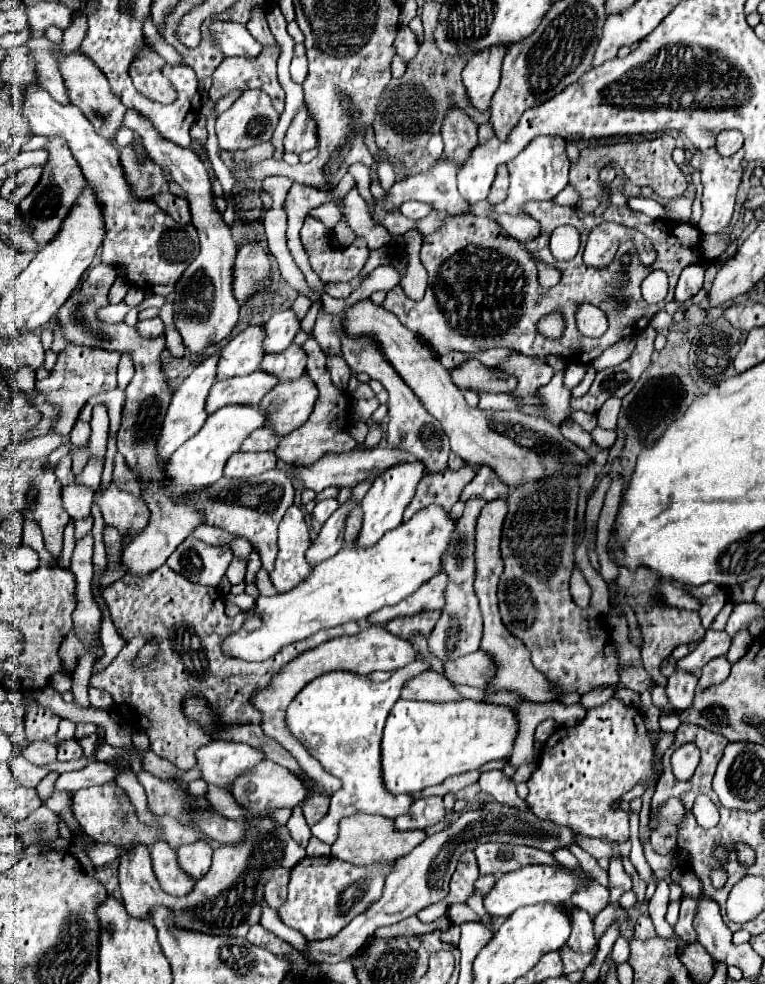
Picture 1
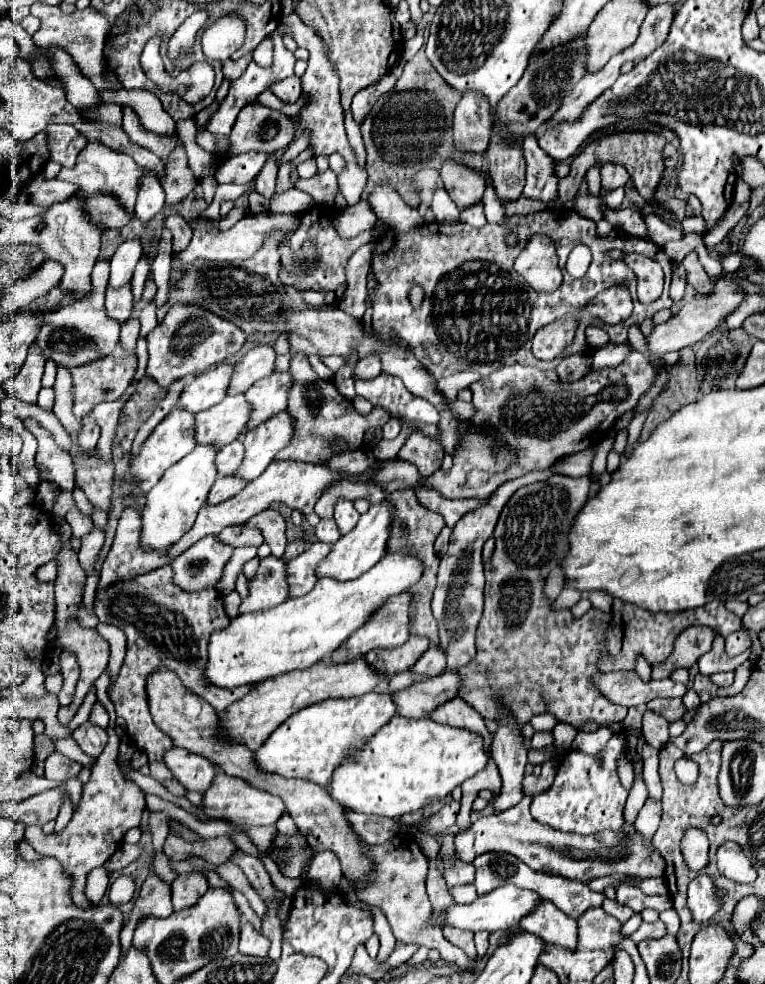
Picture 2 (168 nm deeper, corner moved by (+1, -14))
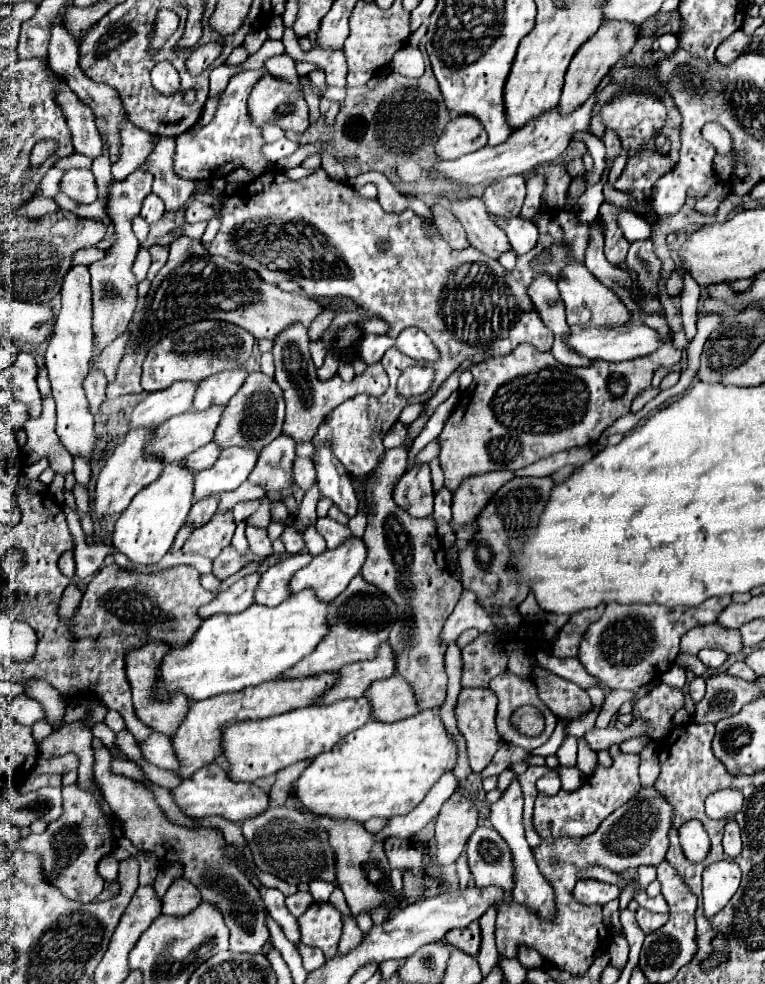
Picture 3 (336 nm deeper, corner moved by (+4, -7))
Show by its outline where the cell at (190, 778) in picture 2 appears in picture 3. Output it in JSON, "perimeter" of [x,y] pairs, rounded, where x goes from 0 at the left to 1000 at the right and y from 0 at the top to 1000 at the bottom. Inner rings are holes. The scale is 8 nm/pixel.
{"perimeter":[[[201,744],[199,748],[193,748],[186,758],[186,768],[191,770],[191,774],[214,780],[214,783],[225,783],[225,785],[235,785],[235,774],[230,772],[227,760],[225,760],[225,752],[214,746]]]}

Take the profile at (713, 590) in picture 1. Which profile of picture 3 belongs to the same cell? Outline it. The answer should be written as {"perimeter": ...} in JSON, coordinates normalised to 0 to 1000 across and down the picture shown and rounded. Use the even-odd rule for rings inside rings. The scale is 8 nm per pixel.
{"perimeter":[[[920,659],[920,661],[915,661],[912,669],[915,669],[925,679],[941,679],[941,677],[952,671],[952,665],[949,665],[949,663],[941,663],[941,661]]]}

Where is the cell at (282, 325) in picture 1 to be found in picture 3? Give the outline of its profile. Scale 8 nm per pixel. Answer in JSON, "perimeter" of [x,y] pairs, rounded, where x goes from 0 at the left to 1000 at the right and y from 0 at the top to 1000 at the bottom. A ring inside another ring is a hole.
{"perimeter":[[[308,374],[308,376],[293,376],[282,382],[272,382],[272,386],[264,386],[259,390],[254,417],[269,417],[272,413],[280,411],[295,411],[314,396],[314,390],[319,390],[324,380],[327,378],[322,374]]]}

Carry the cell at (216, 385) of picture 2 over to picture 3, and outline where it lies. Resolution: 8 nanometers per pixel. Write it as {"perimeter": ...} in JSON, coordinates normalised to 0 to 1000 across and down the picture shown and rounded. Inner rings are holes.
{"perimeter":[[[248,386],[230,388],[214,396],[196,398],[173,419],[170,435],[183,433],[209,433],[214,427],[246,419],[251,415],[251,402],[256,400],[259,390],[251,390]]]}

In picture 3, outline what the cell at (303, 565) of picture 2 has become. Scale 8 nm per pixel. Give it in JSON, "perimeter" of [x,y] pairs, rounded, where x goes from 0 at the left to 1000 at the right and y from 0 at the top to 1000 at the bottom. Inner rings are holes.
{"perimeter":[[[392,561],[387,565],[376,565],[371,569],[363,569],[356,573],[345,583],[335,598],[335,614],[345,616],[363,616],[379,606],[376,591],[382,589],[384,581],[405,573],[408,565],[403,561]]]}

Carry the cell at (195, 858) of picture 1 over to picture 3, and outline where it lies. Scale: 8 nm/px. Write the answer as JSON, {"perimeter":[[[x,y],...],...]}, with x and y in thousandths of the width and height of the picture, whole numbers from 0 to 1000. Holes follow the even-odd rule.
{"perimeter":[[[233,892],[222,898],[212,913],[212,929],[220,931],[243,931],[264,917],[261,907],[248,894]]]}

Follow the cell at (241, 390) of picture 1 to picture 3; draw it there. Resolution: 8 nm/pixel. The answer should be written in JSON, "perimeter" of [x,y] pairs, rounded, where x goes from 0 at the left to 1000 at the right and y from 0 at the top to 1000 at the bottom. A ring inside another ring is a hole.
{"perimeter":[[[277,413],[267,419],[246,417],[209,431],[201,439],[201,447],[193,459],[207,461],[214,470],[235,470],[241,463],[256,459],[267,451],[277,449],[282,431],[295,413]]]}

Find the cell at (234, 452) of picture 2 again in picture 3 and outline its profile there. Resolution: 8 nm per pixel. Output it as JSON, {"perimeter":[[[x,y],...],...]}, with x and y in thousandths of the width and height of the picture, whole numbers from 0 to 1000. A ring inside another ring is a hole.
{"perimeter":[[[275,449],[267,455],[251,459],[248,463],[243,463],[241,472],[259,480],[259,478],[267,478],[267,476],[275,476],[282,470],[282,463],[288,463],[288,459],[290,459],[290,455],[282,449]]]}

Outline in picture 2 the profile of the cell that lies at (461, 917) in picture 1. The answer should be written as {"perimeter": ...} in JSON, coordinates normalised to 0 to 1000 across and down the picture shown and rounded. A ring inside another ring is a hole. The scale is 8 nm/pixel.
{"perimeter":[[[624,946],[621,948],[621,960],[624,960],[624,973],[631,975],[637,971],[637,962],[639,962],[639,948],[637,946]]]}

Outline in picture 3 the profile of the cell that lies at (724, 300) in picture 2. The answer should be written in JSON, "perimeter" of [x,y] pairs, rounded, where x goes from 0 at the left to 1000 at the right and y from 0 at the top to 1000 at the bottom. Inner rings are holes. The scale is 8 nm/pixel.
{"perimeter":[[[824,325],[824,329],[813,329],[805,333],[745,333],[745,343],[742,352],[756,358],[769,362],[771,366],[792,366],[792,368],[813,368],[813,366],[829,366],[837,362],[847,362],[868,350],[868,346],[878,343],[881,337],[873,337],[871,341],[863,341],[858,333],[844,331],[839,325]]]}

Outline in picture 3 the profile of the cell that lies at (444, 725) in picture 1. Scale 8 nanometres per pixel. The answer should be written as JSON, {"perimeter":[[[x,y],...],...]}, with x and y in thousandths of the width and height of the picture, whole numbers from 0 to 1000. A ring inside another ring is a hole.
{"perimeter":[[[554,722],[523,734],[484,732],[481,736],[476,736],[476,740],[468,740],[465,744],[450,748],[444,756],[439,756],[439,760],[413,768],[384,797],[384,807],[403,825],[416,829],[426,827],[434,831],[460,831],[468,835],[478,835],[486,829],[510,831],[541,823],[559,807],[559,801],[565,801],[565,797],[570,797],[570,793],[575,793],[580,785],[591,785],[596,780],[596,774],[599,756],[575,734],[570,722]]]}

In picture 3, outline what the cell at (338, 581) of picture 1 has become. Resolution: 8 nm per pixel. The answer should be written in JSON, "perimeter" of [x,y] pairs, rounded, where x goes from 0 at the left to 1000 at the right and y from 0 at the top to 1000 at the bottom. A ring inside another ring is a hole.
{"perimeter":[[[397,600],[382,604],[361,618],[329,614],[311,624],[282,624],[269,628],[246,657],[227,659],[217,665],[209,679],[209,705],[217,707],[220,703],[235,701],[259,713],[369,687],[397,667],[408,665],[429,644],[429,614],[434,612],[413,612],[410,602]]]}

